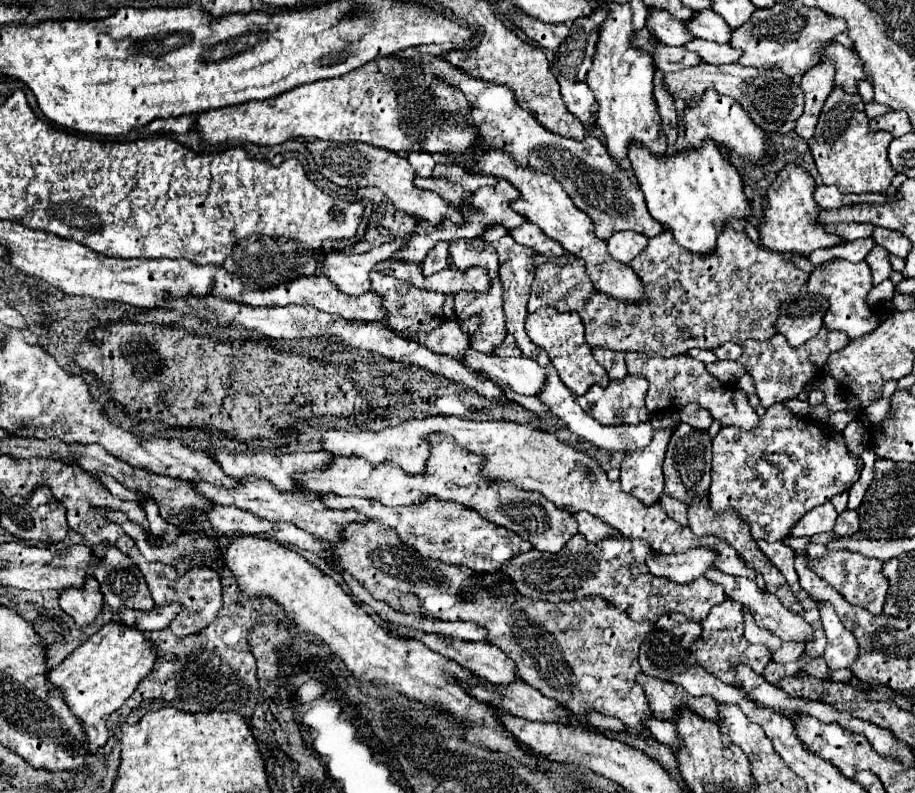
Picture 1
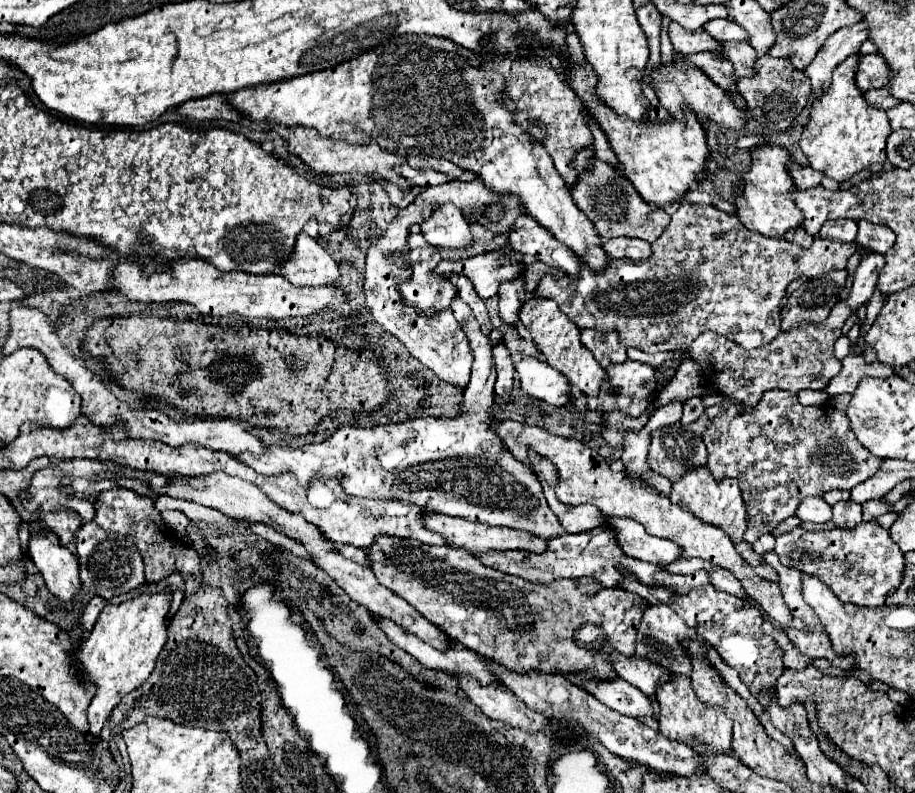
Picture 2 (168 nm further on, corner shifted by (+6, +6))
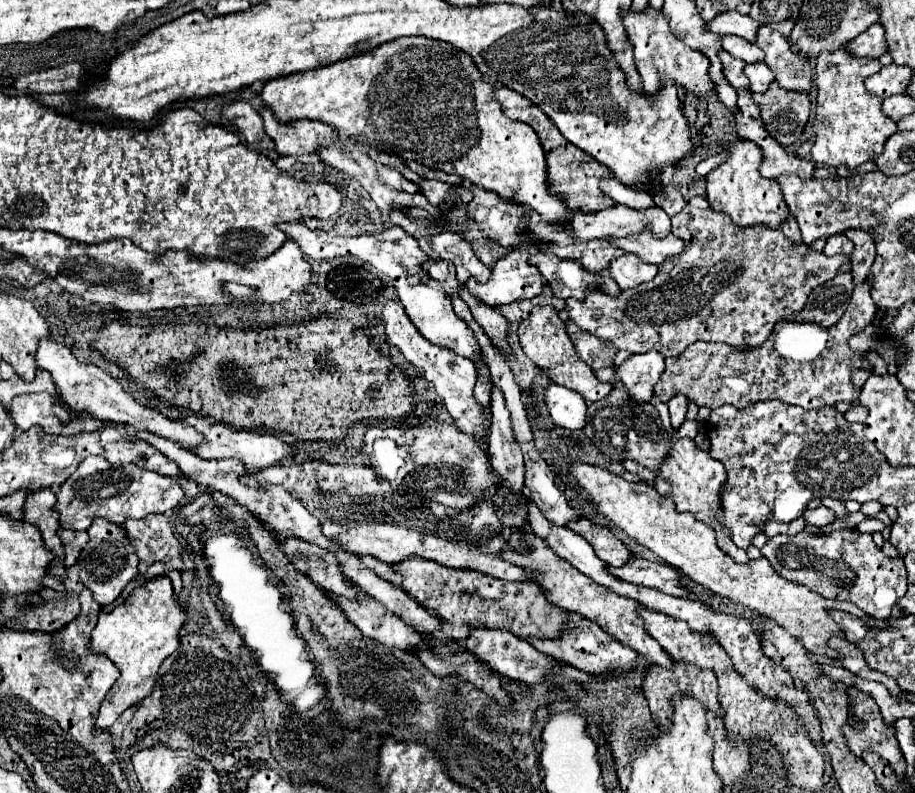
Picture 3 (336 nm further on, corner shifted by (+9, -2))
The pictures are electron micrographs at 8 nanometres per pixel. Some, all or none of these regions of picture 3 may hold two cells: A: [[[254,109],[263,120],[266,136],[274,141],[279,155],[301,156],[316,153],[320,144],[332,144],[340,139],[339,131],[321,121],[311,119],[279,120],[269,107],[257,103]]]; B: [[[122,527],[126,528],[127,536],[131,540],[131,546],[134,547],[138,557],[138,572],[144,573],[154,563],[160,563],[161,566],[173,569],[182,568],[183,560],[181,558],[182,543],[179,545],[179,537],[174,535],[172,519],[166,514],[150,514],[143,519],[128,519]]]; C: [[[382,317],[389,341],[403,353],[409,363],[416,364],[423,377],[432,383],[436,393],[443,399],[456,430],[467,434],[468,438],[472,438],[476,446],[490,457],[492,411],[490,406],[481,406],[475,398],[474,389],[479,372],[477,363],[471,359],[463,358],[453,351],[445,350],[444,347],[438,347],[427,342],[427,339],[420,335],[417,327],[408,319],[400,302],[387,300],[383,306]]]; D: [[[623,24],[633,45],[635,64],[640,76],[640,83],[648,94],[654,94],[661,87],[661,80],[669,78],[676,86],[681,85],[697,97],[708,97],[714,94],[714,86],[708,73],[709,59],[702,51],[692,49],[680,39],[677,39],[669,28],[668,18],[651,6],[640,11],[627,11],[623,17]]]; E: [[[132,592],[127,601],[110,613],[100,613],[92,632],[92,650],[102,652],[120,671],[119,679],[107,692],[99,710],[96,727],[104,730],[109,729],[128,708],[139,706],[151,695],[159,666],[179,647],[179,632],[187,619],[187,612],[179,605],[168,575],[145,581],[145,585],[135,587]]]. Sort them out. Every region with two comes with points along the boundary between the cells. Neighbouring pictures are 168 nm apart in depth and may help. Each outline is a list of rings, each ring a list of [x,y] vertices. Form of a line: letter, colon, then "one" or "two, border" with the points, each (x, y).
A: one
B: one
C: one
D: one
E: one

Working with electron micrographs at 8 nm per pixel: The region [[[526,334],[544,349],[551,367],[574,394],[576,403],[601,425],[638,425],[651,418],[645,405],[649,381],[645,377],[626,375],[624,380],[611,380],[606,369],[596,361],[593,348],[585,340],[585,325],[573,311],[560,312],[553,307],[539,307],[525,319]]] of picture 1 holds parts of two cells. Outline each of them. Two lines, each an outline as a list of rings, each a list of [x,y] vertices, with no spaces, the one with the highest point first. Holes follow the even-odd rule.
[[[539,307],[525,319],[526,334],[538,347],[544,349],[551,367],[574,396],[588,393],[593,385],[607,386],[611,379],[606,369],[596,361],[593,348],[585,340],[585,325],[582,318],[573,311],[560,312],[553,307]]]
[[[626,375],[624,380],[611,380],[607,386],[593,385],[588,393],[575,396],[576,403],[601,425],[638,425],[651,418],[651,412],[645,405],[649,381],[645,377]]]

